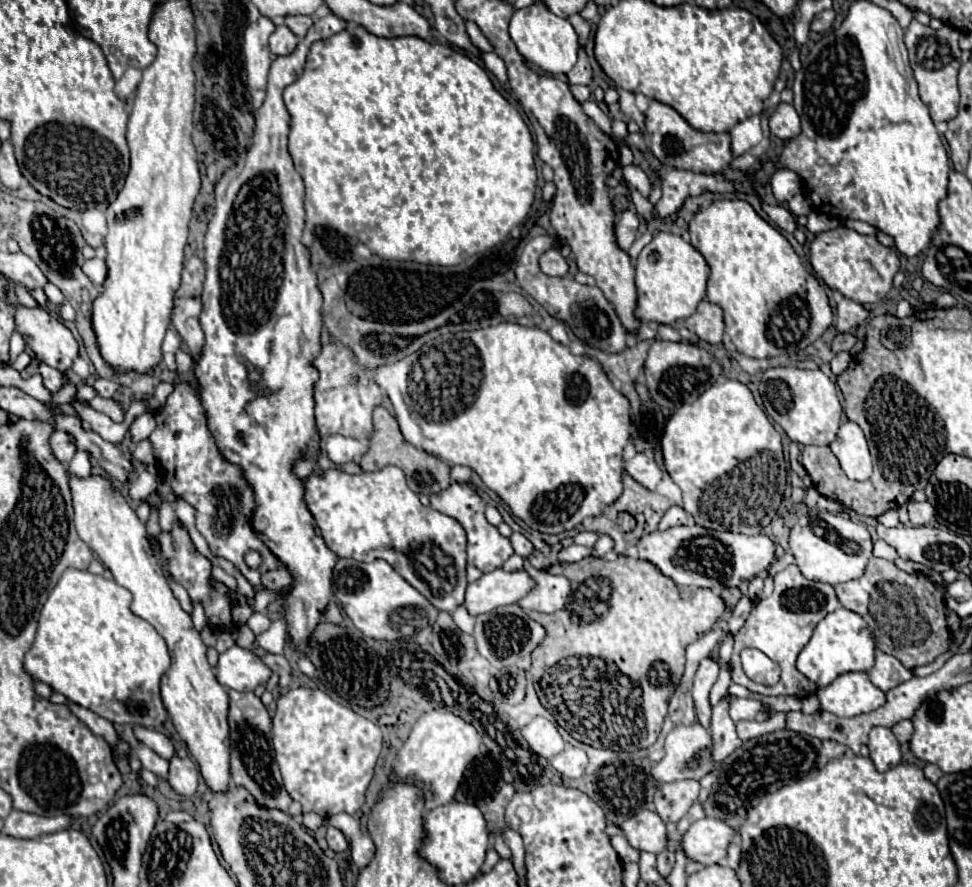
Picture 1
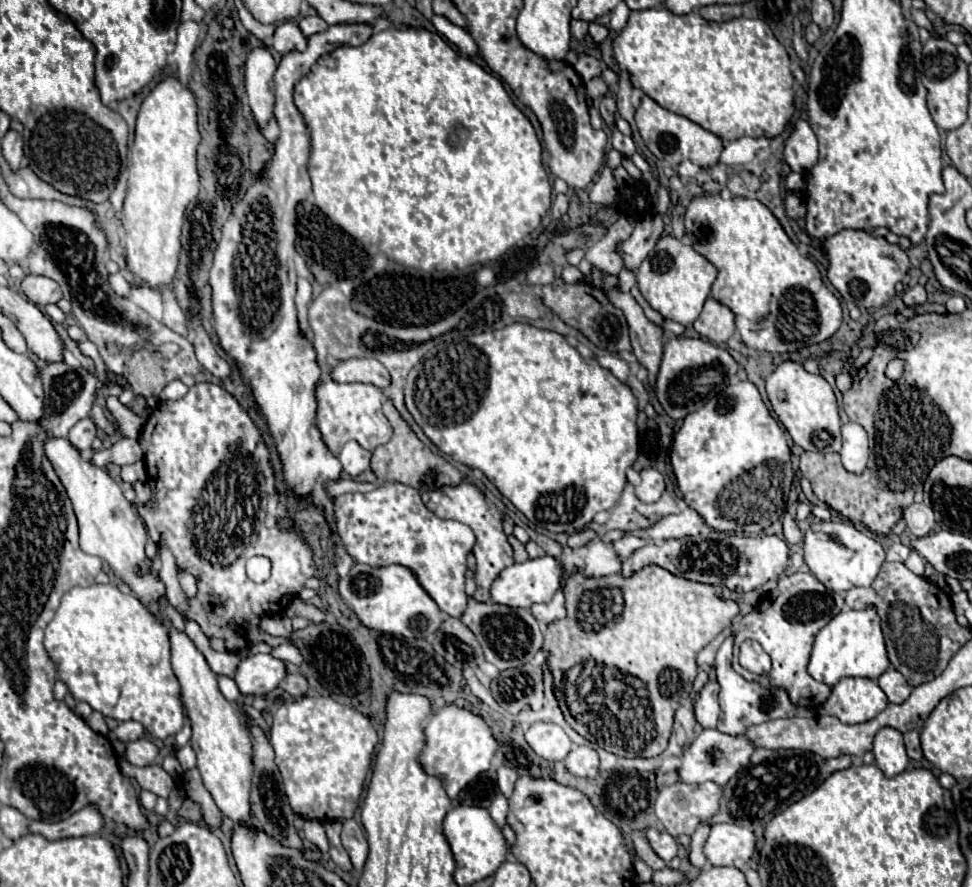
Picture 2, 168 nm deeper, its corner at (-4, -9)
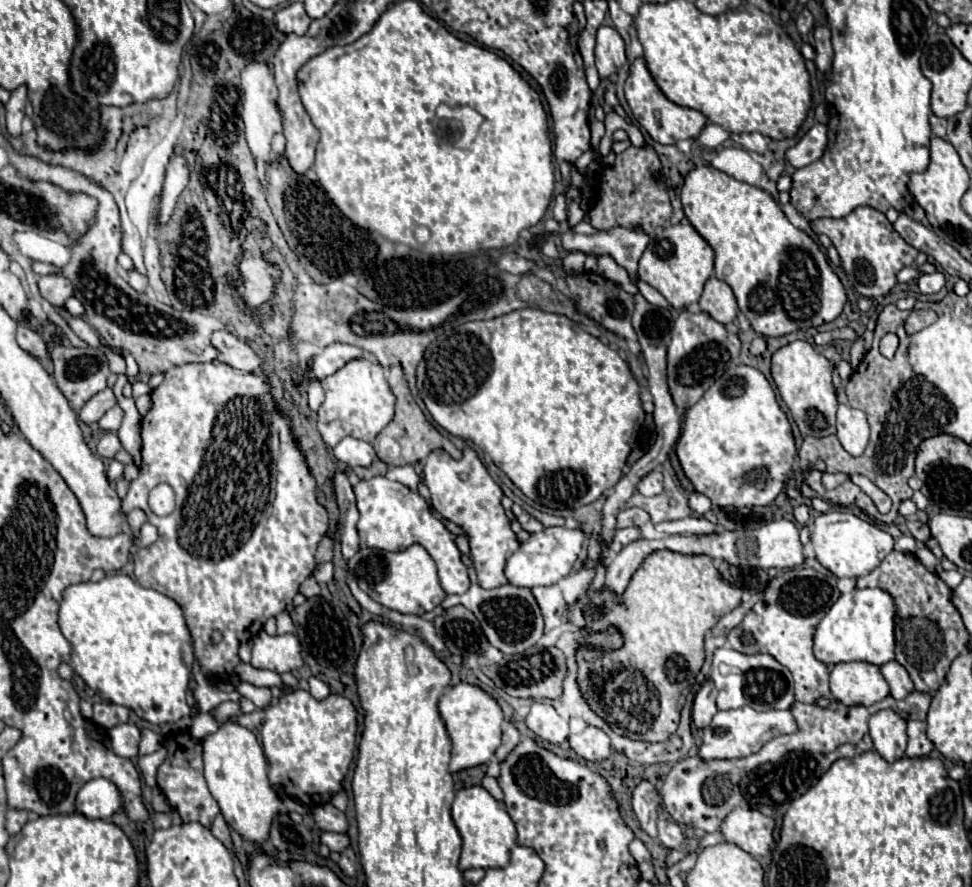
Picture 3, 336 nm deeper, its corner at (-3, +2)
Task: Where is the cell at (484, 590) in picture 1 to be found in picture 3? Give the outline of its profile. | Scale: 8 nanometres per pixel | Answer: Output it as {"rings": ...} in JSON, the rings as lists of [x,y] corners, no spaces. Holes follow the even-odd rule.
{"rings":[[[550,526],[542,532],[536,532],[528,538],[528,542],[520,544],[518,552],[508,558],[506,564],[506,578],[510,584],[534,588],[534,586],[550,586],[556,584],[560,578],[568,576],[578,560],[582,550],[584,532],[580,528],[566,528],[566,526]]]}

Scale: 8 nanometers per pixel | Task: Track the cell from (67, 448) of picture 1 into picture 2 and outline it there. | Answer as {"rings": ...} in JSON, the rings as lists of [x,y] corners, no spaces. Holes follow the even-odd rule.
{"rings":[[[85,417],[85,419],[81,419],[71,431],[69,431],[69,443],[77,449],[77,451],[87,451],[87,449],[91,449],[91,443],[93,443],[93,439],[95,439],[95,433],[97,433],[97,427],[95,427],[95,423],[89,419],[89,417]]]}

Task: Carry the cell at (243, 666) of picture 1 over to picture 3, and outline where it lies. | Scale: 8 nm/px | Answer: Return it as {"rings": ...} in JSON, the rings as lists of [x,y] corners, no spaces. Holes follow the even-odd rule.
{"rings":[[[260,630],[254,636],[254,648],[252,648],[252,660],[250,664],[254,668],[272,670],[276,674],[292,672],[304,664],[300,654],[300,642],[296,634],[282,634],[282,636],[270,636],[264,630]]]}

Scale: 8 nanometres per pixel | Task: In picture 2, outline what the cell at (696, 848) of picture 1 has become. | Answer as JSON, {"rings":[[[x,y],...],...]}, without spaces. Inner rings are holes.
{"rings":[[[729,823],[713,825],[703,847],[707,861],[715,867],[743,867],[751,859],[753,851],[753,831]]]}

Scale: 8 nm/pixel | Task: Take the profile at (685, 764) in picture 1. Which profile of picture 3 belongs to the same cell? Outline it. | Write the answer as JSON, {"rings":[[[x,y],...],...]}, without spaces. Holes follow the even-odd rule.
{"rings":[[[750,706],[738,708],[738,710],[728,710],[728,712],[716,712],[712,718],[712,728],[708,726],[702,736],[702,746],[698,756],[704,760],[712,758],[744,758],[754,752],[758,752],[766,742],[770,742],[774,736],[782,734],[794,734],[798,730],[796,720],[790,710],[766,710],[758,712]]]}

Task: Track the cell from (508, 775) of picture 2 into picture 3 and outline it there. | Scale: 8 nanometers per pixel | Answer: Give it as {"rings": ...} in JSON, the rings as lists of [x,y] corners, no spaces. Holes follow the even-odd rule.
{"rings":[[[506,722],[506,724],[504,724],[504,734],[502,734],[502,744],[500,744],[500,748],[496,750],[498,762],[502,762],[518,742],[520,742],[520,732],[518,732],[518,728],[516,728],[512,722]]]}

